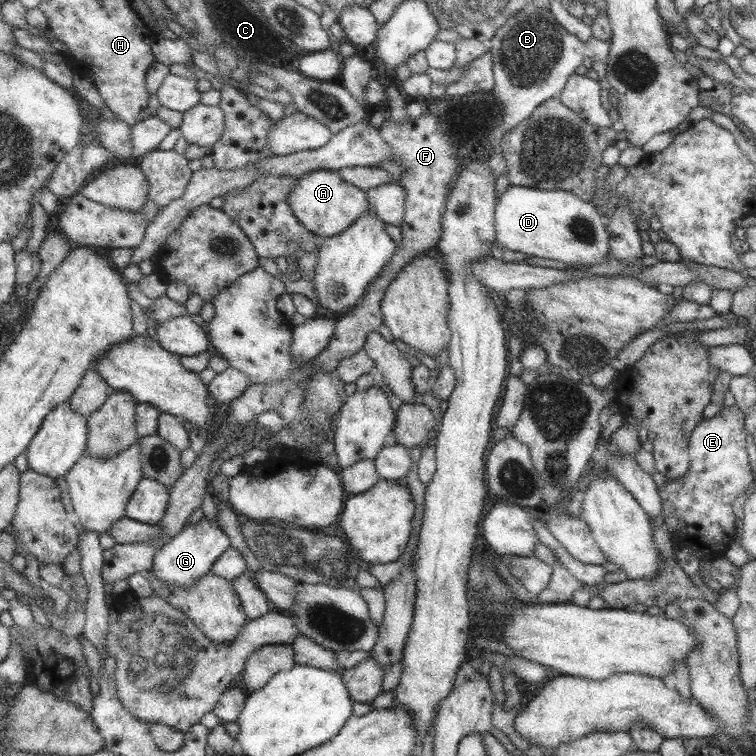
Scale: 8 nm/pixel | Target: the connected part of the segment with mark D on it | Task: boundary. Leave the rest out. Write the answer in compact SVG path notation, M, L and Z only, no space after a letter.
M509 185L501 194L494 208L494 229L496 244L510 251L522 252L529 257L549 258L564 263L580 262L586 265L602 264L603 257L610 250L610 235L606 232L605 217L598 213L595 204L583 201L571 192L547 190Z

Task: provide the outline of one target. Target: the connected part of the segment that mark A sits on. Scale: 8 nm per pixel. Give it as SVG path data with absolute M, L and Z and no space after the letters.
M316 170L295 180L294 190L290 192L286 201L303 228L315 233L317 238L324 239L343 233L360 216L371 211L366 193L355 185L347 184L338 171Z

